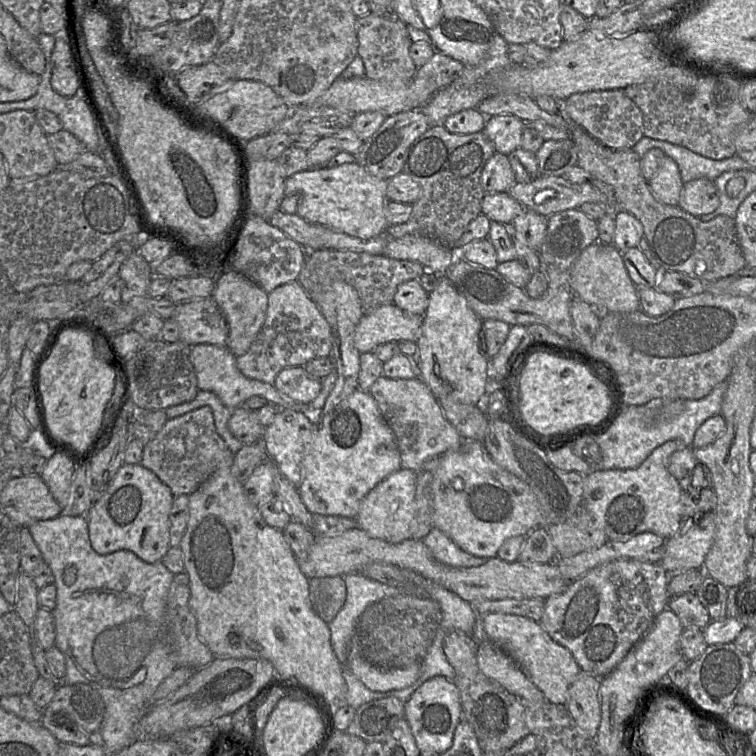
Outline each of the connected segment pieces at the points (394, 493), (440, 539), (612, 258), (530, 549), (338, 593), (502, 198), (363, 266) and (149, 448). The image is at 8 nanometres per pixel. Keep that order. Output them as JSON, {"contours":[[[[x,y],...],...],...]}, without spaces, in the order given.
{"contours":[[[[401,468],[380,482],[363,499],[356,521],[369,536],[389,543],[411,538],[416,505],[416,473]]],[[[433,527],[423,542],[434,557],[445,565],[456,568],[476,567],[484,564],[489,558],[473,556],[459,548],[442,531]]],[[[595,242],[582,251],[569,271],[571,288],[578,296],[599,313],[632,313],[640,310],[638,288],[635,286],[623,261],[622,252],[614,245]]],[[[539,526],[526,535],[524,546],[518,560],[524,563],[549,563],[557,558],[557,551],[553,545],[547,529]]],[[[338,575],[309,579],[309,595],[315,612],[326,623],[330,623],[346,600],[344,577]]],[[[485,193],[481,214],[490,221],[512,224],[513,220],[525,211],[525,207],[508,193]]],[[[328,249],[307,251],[306,259],[297,281],[315,303],[322,300],[322,296],[331,289],[335,282],[345,282],[353,286],[358,292],[365,313],[372,311],[378,306],[392,304],[400,284],[410,280],[417,280],[426,271],[425,267],[416,261],[391,259],[384,255],[370,255],[368,253]]],[[[203,406],[176,418],[168,419],[163,428],[144,445],[141,465],[154,472],[172,491],[174,497],[195,492],[213,473],[222,468],[231,468],[235,454],[231,452],[218,434],[211,407]]]]}

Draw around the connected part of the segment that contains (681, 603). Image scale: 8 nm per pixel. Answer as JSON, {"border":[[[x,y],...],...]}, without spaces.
{"border":[[[696,593],[671,597],[667,606],[678,616],[683,628],[696,626],[704,629],[711,621],[707,609],[702,605]]]}

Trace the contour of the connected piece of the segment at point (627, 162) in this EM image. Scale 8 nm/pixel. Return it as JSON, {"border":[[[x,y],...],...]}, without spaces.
{"border":[[[570,122],[569,133],[576,146],[578,155],[577,165],[588,172],[593,178],[611,186],[614,194],[614,204],[618,210],[629,212],[643,225],[644,238],[654,254],[654,266],[660,272],[673,271],[685,273],[705,283],[712,283],[718,279],[735,275],[747,266],[738,242],[735,218],[719,215],[710,221],[703,222],[699,217],[689,214],[678,205],[671,206],[657,201],[649,188],[649,181],[642,175],[641,158],[632,149],[611,149],[601,144],[582,127],[575,125],[573,122]]]}

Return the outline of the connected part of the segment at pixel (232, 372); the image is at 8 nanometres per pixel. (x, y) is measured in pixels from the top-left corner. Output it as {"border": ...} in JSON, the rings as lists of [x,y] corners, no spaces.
{"border":[[[197,344],[191,349],[191,362],[197,376],[199,390],[215,393],[223,404],[231,410],[244,407],[244,403],[253,396],[264,397],[268,403],[280,410],[292,409],[309,413],[309,406],[298,403],[279,392],[274,385],[244,376],[236,365],[236,356],[227,346],[213,344]]]}

